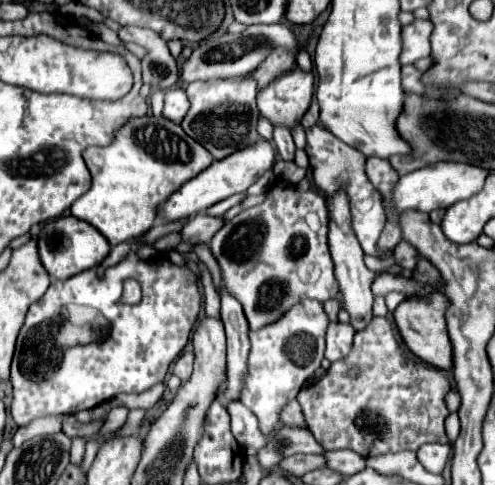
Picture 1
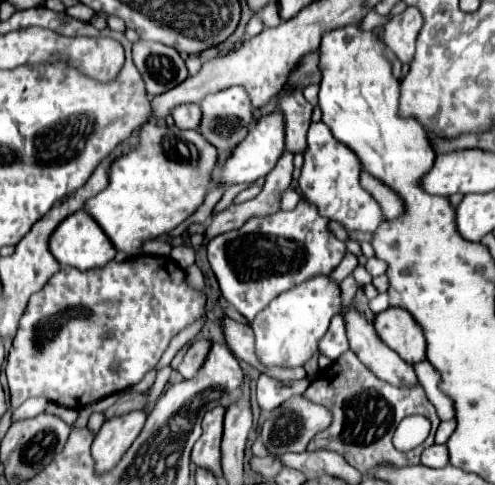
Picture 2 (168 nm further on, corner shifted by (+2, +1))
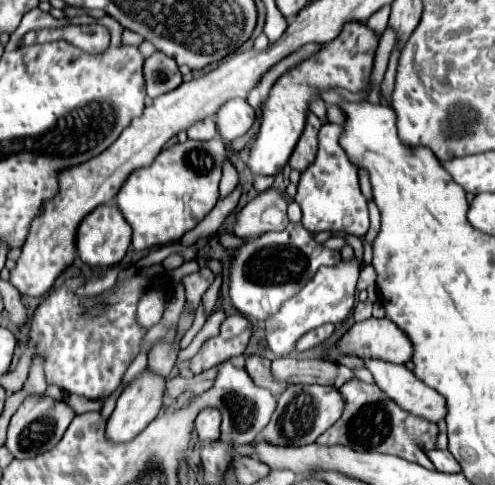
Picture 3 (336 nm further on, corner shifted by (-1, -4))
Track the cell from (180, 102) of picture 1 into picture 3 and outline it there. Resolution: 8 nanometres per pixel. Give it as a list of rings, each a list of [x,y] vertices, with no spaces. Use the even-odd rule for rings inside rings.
[[[212,118],[198,120],[198,122],[194,122],[188,128],[188,138],[190,140],[210,140],[214,136],[216,136],[216,126],[214,126],[214,120]]]

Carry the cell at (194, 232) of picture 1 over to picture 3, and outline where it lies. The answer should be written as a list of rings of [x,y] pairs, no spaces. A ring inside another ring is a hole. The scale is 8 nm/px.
[[[268,188],[250,200],[236,216],[234,236],[254,238],[268,230],[284,230],[288,224],[286,196],[278,188]]]

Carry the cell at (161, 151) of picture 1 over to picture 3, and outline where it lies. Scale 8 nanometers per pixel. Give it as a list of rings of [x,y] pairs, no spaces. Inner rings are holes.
[[[220,138],[208,142],[176,142],[164,148],[150,166],[138,168],[128,176],[116,194],[116,206],[132,226],[134,250],[140,252],[152,246],[178,242],[216,206],[224,156],[226,146]]]

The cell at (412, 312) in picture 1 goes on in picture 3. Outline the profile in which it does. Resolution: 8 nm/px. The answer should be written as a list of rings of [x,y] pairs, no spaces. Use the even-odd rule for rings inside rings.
[[[370,318],[360,324],[354,324],[340,344],[332,350],[332,354],[352,354],[364,358],[372,354],[374,358],[384,358],[388,362],[406,364],[412,354],[414,346],[404,330],[400,330],[388,318]]]

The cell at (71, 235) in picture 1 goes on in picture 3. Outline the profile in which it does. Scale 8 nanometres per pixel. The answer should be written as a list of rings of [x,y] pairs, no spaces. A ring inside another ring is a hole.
[[[106,204],[100,206],[96,210],[92,210],[78,226],[76,232],[76,252],[80,256],[80,260],[88,266],[114,266],[118,264],[130,246],[130,234],[132,230],[128,230],[128,224],[124,222],[124,218],[120,218],[120,214],[116,214],[116,206]]]

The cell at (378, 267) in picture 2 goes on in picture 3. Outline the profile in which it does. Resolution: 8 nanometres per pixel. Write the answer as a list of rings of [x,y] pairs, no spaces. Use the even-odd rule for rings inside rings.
[[[366,264],[360,272],[360,278],[358,278],[358,290],[366,290],[374,282],[376,282],[376,270],[374,270],[372,264]]]

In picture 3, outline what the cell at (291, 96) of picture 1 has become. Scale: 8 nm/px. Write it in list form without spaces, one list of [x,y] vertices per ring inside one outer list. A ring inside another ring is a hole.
[[[308,112],[308,118],[306,118],[306,126],[304,126],[304,132],[290,156],[290,166],[296,168],[296,170],[306,170],[308,164],[312,162],[312,158],[316,156],[316,146],[318,146],[318,130],[320,130],[322,122],[318,116],[314,116],[312,112]]]

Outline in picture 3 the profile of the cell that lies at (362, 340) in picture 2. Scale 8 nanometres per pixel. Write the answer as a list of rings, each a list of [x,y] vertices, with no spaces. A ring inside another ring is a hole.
[[[362,358],[364,366],[372,372],[378,388],[382,388],[390,398],[398,402],[404,410],[412,414],[420,414],[430,422],[438,422],[446,416],[444,398],[426,386],[412,370],[404,364],[392,364],[380,358]]]

